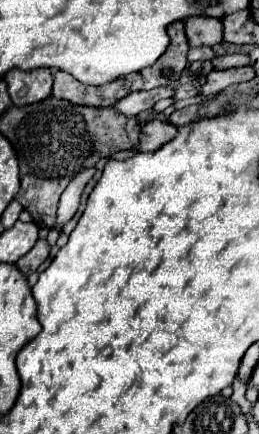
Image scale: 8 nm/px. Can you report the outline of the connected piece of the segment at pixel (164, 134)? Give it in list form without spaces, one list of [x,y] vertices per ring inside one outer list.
[[[150,121],[142,127],[142,137],[140,137],[140,143],[136,145],[136,151],[156,151],[164,143],[174,139],[176,133],[178,133],[178,129],[170,123]]]

